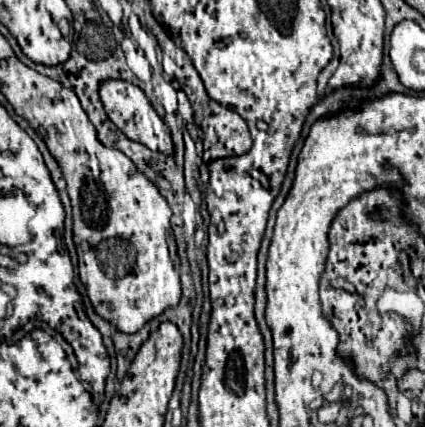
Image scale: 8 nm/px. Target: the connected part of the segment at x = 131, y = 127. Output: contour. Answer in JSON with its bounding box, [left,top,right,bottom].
[99,79,173,155]

